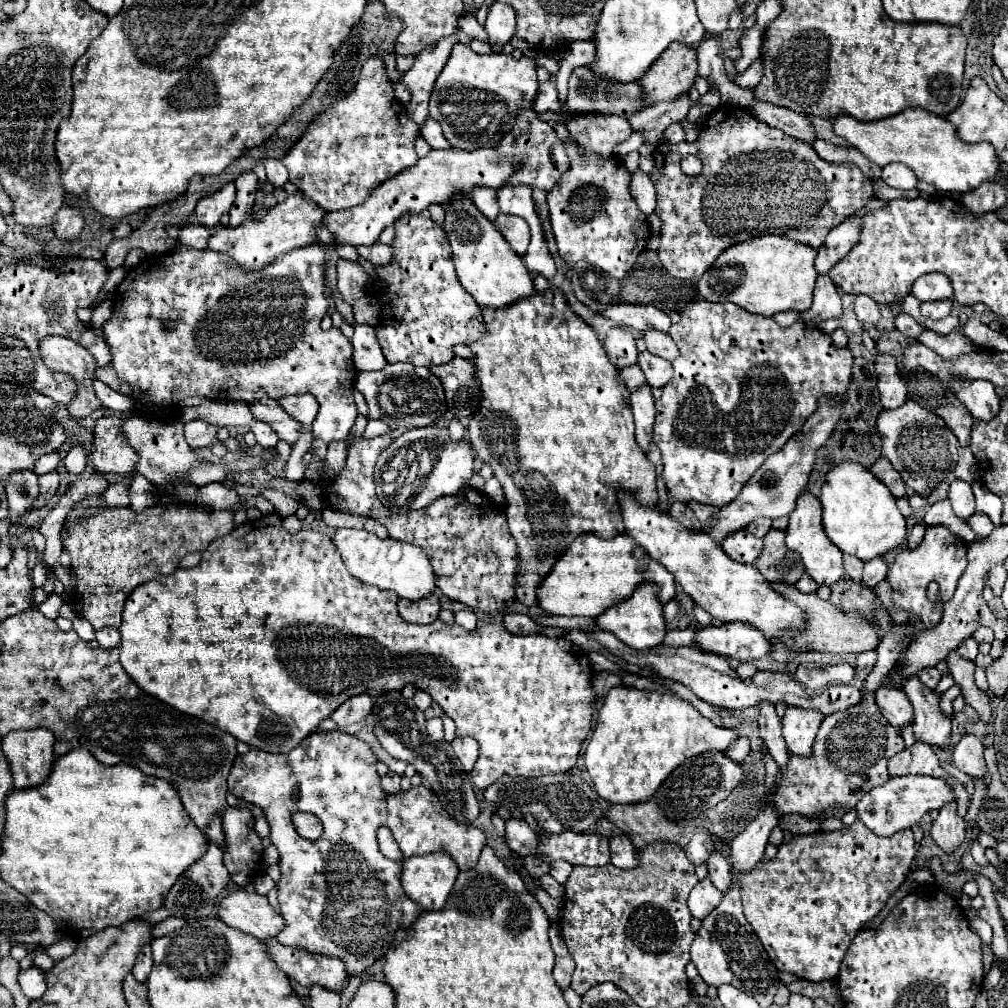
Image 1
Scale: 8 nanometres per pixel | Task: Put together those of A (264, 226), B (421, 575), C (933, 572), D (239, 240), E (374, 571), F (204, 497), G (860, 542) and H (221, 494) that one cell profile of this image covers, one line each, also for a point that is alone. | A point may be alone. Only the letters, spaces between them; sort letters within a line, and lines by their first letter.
A D
B E
C
F H
G

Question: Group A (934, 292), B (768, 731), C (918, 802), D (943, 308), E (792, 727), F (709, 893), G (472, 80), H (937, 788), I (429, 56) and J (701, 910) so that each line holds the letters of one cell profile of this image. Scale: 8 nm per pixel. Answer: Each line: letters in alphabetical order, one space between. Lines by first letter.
A
B
C H
D
E
F J
G
I

